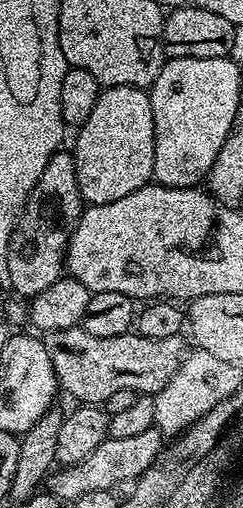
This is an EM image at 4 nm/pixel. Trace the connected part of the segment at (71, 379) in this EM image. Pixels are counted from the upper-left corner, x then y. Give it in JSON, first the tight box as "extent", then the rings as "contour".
{"extent":[42,326,183,406],"contour":[[[82,326],[49,332],[42,337],[58,387],[62,391],[64,388],[75,402],[87,406],[102,405],[117,390],[134,390],[137,394],[160,392],[183,365],[183,339],[182,335],[158,340],[138,334],[93,338]]]}

